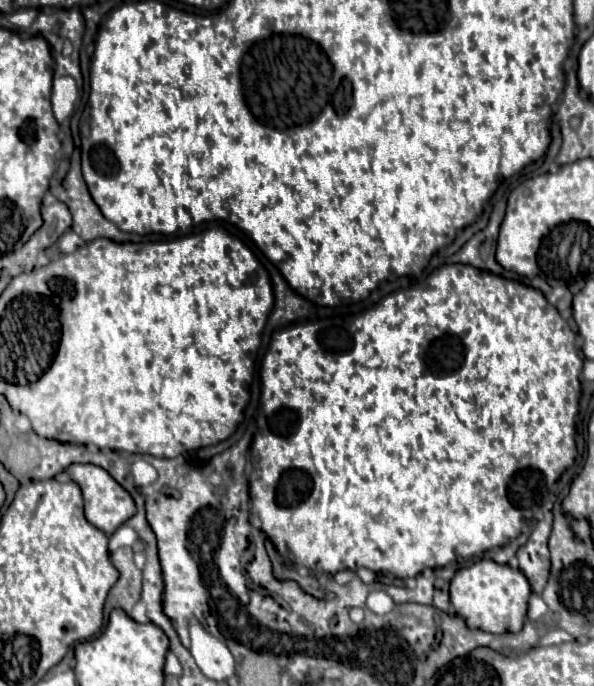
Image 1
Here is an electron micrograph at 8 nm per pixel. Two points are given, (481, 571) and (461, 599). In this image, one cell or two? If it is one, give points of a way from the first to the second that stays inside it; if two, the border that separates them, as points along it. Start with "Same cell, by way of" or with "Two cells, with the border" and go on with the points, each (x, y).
Same cell, by way of (477, 589), (476, 603)

